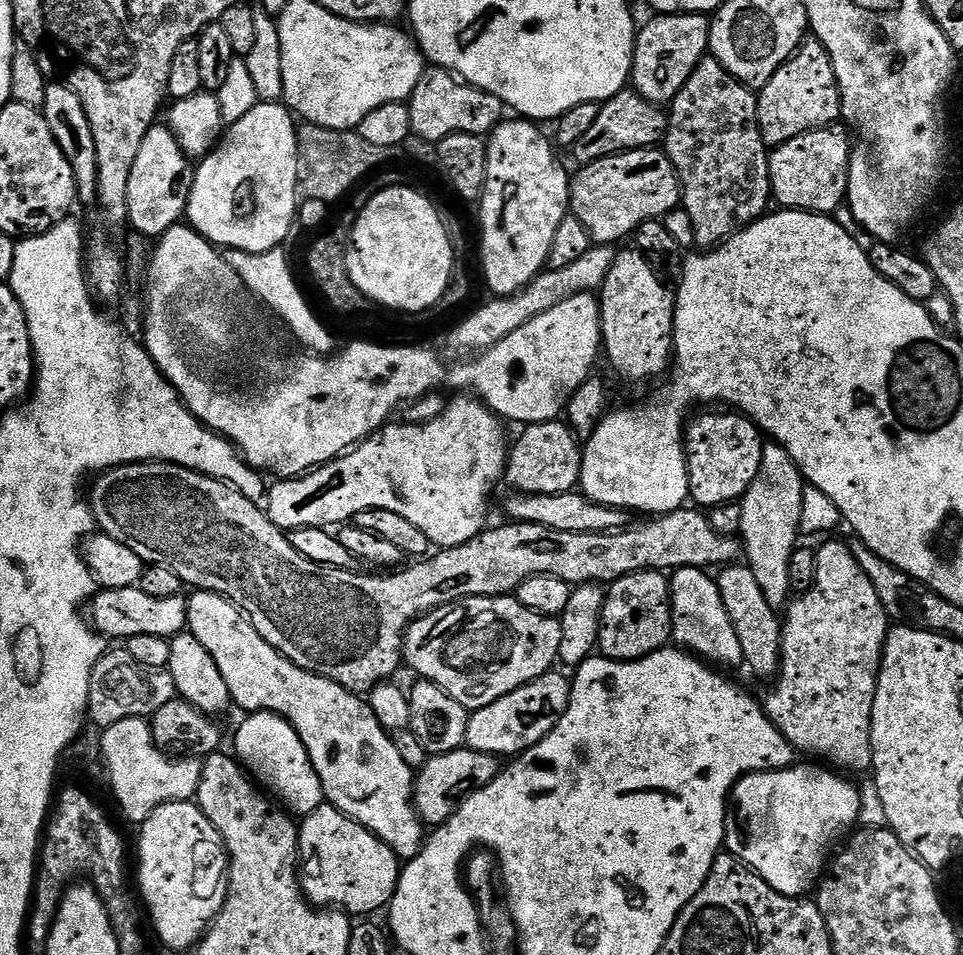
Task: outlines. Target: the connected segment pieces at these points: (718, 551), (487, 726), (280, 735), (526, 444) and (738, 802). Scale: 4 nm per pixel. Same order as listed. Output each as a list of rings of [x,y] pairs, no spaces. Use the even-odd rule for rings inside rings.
[[[163,462],[123,464],[117,468],[109,468],[108,471],[99,473],[99,475],[95,477],[95,480],[96,485],[92,488],[92,496],[90,492],[90,507],[94,517],[95,527],[99,529],[103,535],[114,538],[118,542],[122,542],[122,546],[130,546],[130,550],[134,550],[134,554],[138,554],[138,558],[143,560],[145,565],[151,566],[154,564],[161,564],[170,570],[174,570],[174,574],[178,574],[181,585],[188,587],[189,584],[189,589],[202,592],[213,592],[219,596],[225,596],[227,600],[232,601],[232,603],[252,621],[254,630],[258,630],[258,634],[262,634],[262,638],[266,638],[266,642],[270,642],[270,646],[277,648],[287,660],[294,662],[302,670],[313,672],[322,678],[338,682],[338,686],[342,686],[348,692],[354,692],[357,694],[370,693],[374,691],[379,684],[391,681],[393,677],[395,677],[392,675],[394,675],[399,668],[402,668],[402,661],[404,658],[404,635],[408,633],[409,626],[411,626],[418,617],[425,616],[427,612],[433,612],[436,608],[441,608],[447,604],[453,604],[455,600],[465,600],[471,596],[507,596],[515,593],[516,587],[522,582],[526,582],[526,578],[534,578],[534,574],[554,574],[554,578],[562,578],[562,582],[566,582],[573,586],[579,586],[582,584],[608,586],[611,585],[613,580],[621,580],[624,576],[629,576],[635,572],[662,572],[665,574],[671,574],[678,568],[716,570],[721,566],[727,566],[733,562],[739,561],[742,556],[742,544],[737,537],[718,534],[718,530],[714,530],[714,526],[710,526],[708,517],[703,511],[697,510],[692,506],[685,506],[682,508],[675,508],[673,512],[666,512],[657,515],[655,518],[645,519],[648,520],[645,524],[633,523],[631,526],[618,532],[566,534],[562,530],[550,530],[546,526],[538,526],[537,524],[504,522],[504,525],[502,525],[501,528],[489,527],[487,530],[481,532],[479,536],[474,537],[473,540],[466,542],[462,546],[442,548],[433,551],[427,558],[413,563],[416,564],[413,568],[405,567],[403,570],[396,570],[391,574],[359,576],[359,574],[356,573],[356,570],[322,566],[318,562],[310,562],[310,558],[298,554],[298,550],[294,550],[292,541],[286,535],[284,529],[274,526],[274,522],[270,522],[267,511],[265,511],[263,507],[258,506],[257,501],[246,498],[246,494],[242,494],[239,490],[232,487],[232,485],[226,483],[225,480],[216,480],[212,476],[203,476],[201,472],[195,472],[194,470],[183,468],[177,464],[166,464]]]
[[[559,670],[521,683],[510,694],[498,698],[498,702],[490,702],[490,706],[482,706],[469,715],[465,745],[491,756],[515,758],[527,748],[542,742],[542,738],[546,738],[546,734],[558,726],[562,714],[566,714],[568,709],[571,693],[569,677],[564,677]]]
[[[253,712],[243,718],[245,720],[236,732],[234,755],[244,771],[265,793],[275,797],[293,817],[303,818],[318,810],[318,806],[325,803],[322,782],[294,726],[290,726],[288,720],[274,712]]]
[[[559,419],[527,425],[521,432],[524,433],[509,447],[508,467],[503,474],[506,484],[508,480],[512,487],[511,491],[522,496],[573,491],[580,483],[584,461],[582,444],[576,439],[575,432]]]
[[[797,763],[778,772],[751,772],[749,776],[743,776],[732,789],[726,825],[727,851],[756,871],[774,890],[797,898],[807,897],[817,887],[832,843],[843,834],[844,828],[855,829],[860,816],[860,792],[850,781],[843,780],[848,778],[819,763],[808,763],[812,764]]]

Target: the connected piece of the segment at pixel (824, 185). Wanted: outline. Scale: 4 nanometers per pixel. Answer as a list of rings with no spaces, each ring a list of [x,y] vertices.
[[[829,126],[775,145],[768,157],[775,203],[780,203],[777,205],[784,210],[821,214],[832,214],[843,205],[848,195],[848,162],[853,149],[853,145],[848,144],[848,136],[847,127]]]

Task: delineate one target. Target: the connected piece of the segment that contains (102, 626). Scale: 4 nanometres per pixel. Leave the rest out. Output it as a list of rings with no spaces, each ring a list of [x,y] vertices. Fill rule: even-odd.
[[[139,586],[135,588],[106,588],[97,591],[90,601],[90,623],[101,636],[112,642],[127,642],[138,634],[179,636],[188,626],[188,601],[183,595],[170,598],[150,598]]]

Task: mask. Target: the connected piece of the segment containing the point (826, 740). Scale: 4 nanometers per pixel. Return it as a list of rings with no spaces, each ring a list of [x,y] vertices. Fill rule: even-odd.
[[[831,540],[815,549],[816,584],[809,592],[797,595],[783,613],[780,674],[774,681],[776,689],[763,705],[768,718],[797,753],[809,752],[812,755],[809,757],[829,760],[824,762],[845,773],[867,773],[872,767],[872,711],[876,680],[880,676],[884,643],[888,641],[890,617],[878,598],[878,590],[874,590],[874,582],[866,578],[851,547]]]

